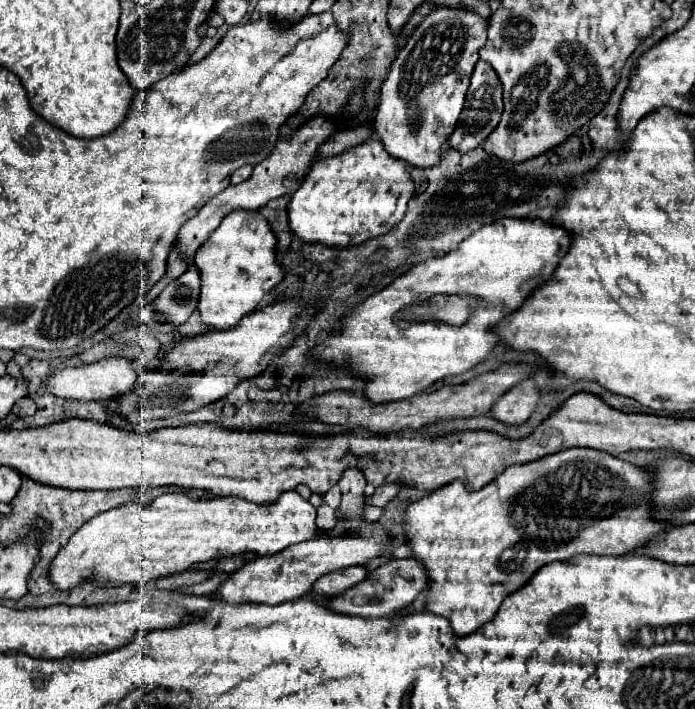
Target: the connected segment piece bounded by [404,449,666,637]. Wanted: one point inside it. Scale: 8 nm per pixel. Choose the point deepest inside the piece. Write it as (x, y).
(479, 547)

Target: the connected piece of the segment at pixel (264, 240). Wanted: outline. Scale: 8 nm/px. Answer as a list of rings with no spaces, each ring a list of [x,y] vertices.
[[[238,209],[226,215],[220,227],[210,233],[196,251],[194,265],[202,281],[198,309],[210,329],[228,329],[236,325],[244,315],[256,311],[264,295],[284,279],[284,271],[276,259],[274,231],[258,211]]]

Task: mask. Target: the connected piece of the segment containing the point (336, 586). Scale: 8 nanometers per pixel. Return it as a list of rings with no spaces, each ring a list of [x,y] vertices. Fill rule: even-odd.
[[[346,567],[346,569],[332,571],[332,573],[326,573],[324,577],[320,577],[314,583],[312,593],[320,595],[320,597],[338,597],[346,589],[354,587],[356,583],[360,583],[364,579],[366,579],[366,569],[364,567]]]

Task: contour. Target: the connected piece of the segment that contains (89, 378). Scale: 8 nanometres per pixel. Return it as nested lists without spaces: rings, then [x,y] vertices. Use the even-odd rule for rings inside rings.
[[[110,357],[110,359],[102,359],[102,361],[96,361],[90,365],[82,365],[82,367],[60,369],[46,379],[46,389],[60,399],[102,401],[102,399],[114,399],[114,397],[134,391],[138,375],[140,375],[140,371],[134,367],[132,361],[122,359],[122,357]]]

